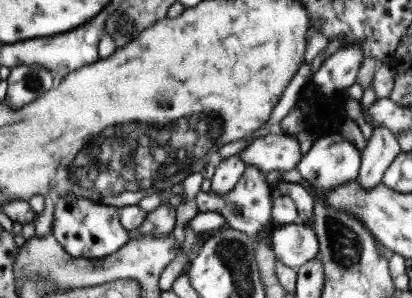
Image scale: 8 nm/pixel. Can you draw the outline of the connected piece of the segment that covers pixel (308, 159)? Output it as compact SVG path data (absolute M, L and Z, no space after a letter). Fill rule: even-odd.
M333 130L317 138L312 143L308 151L300 157L298 164L296 164L295 168L291 172L286 173L284 170L270 170L265 173L265 181L267 182L269 191L271 192L271 186L273 183L284 182L291 179L293 176L298 176L304 183L312 186L312 190L314 190L314 192L316 192L320 198L323 198L327 190L330 190L335 186L350 182L357 177L360 157L361 152L357 148L354 148L354 145L351 142L348 142L340 134L338 134L336 130Z

